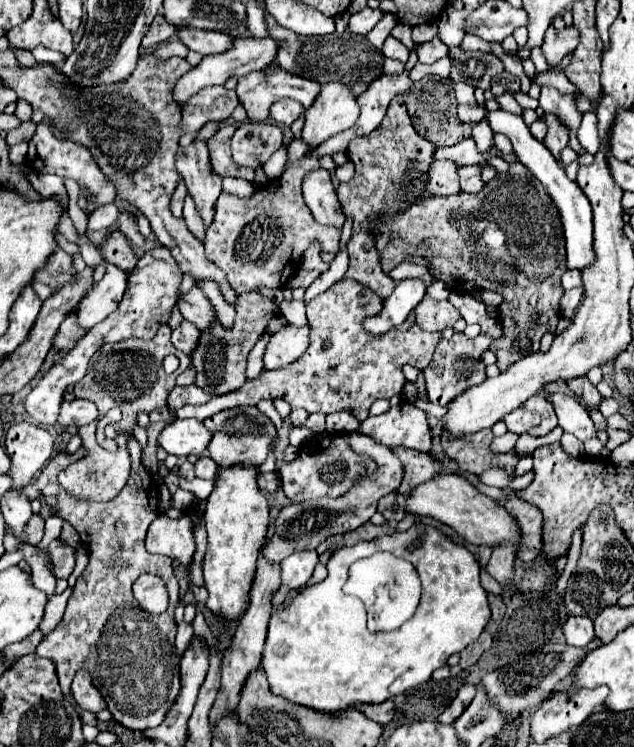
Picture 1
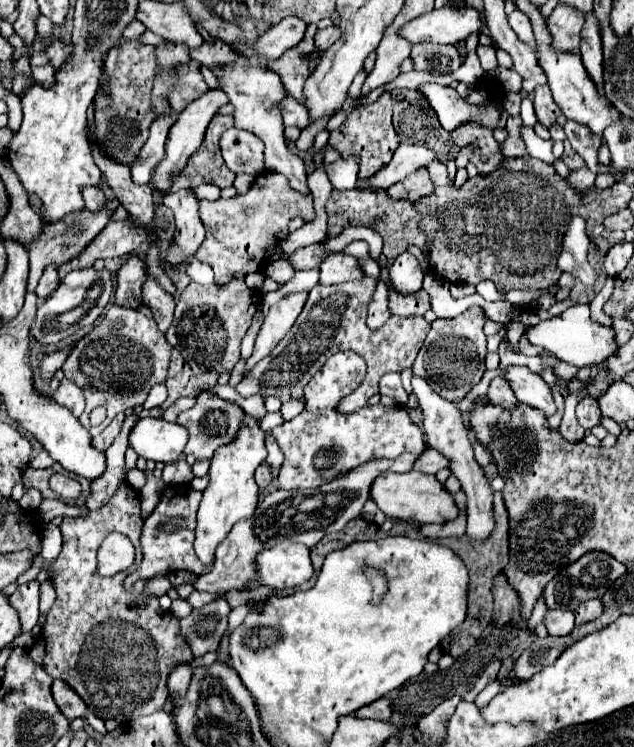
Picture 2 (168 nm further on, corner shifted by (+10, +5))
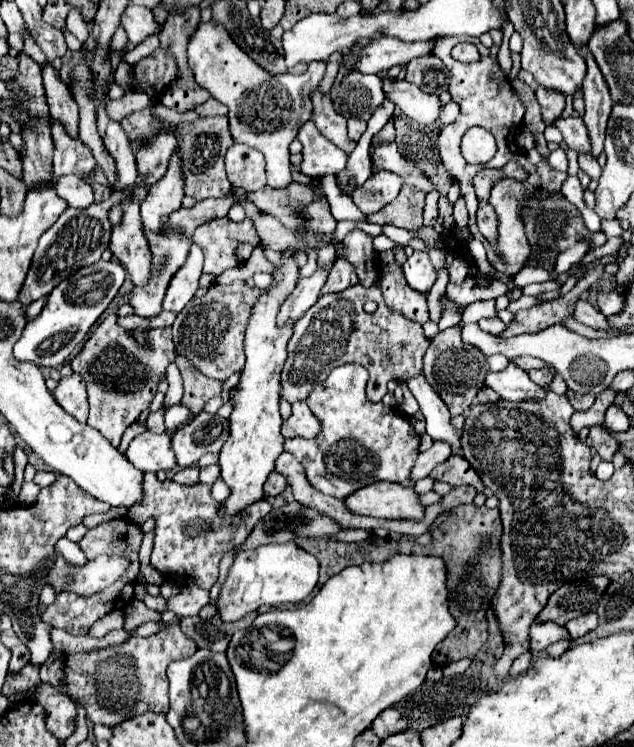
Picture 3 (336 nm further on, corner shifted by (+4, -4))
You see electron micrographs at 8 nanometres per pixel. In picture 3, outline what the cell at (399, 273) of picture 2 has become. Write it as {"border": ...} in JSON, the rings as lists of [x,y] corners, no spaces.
{"border":[[[416,250],[402,264],[402,270],[404,270],[404,278],[406,278],[408,286],[414,288],[420,294],[426,294],[430,290],[430,286],[434,284],[434,280],[436,280],[436,270],[430,264],[430,258],[428,258],[426,252]]]}

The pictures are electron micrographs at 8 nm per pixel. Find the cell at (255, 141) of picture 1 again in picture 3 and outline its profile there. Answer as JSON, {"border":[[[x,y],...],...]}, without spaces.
{"border":[[[234,142],[228,148],[224,160],[228,180],[234,188],[256,192],[266,186],[266,162],[262,152],[258,152],[256,148]]]}

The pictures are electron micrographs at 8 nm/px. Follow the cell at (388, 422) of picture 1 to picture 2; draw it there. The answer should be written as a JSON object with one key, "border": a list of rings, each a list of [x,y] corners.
{"border":[[[334,353],[304,387],[306,409],[296,419],[272,429],[272,435],[284,453],[284,465],[278,475],[280,489],[316,489],[344,477],[362,463],[374,459],[396,459],[404,451],[424,451],[424,435],[412,423],[408,409],[402,405],[366,405],[354,413],[338,411],[340,400],[347,392],[355,390],[355,384],[363,380],[365,374],[366,361],[358,353]]]}

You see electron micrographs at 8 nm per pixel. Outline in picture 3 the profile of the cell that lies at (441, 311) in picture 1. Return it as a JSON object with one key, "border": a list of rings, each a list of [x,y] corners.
{"border":[[[390,250],[378,254],[378,268],[380,268],[380,288],[386,300],[386,306],[392,312],[402,314],[406,320],[414,320],[418,324],[428,322],[430,316],[426,308],[426,296],[420,292],[414,292],[406,284],[402,276],[402,268],[394,262],[394,256]]]}

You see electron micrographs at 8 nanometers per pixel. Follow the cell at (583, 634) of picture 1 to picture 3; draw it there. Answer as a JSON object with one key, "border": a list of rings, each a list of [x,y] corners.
{"border":[[[546,622],[546,624],[532,624],[530,628],[530,650],[532,652],[544,650],[546,646],[560,642],[560,640],[566,640],[566,642],[572,640],[570,634],[566,632],[566,626]]]}

